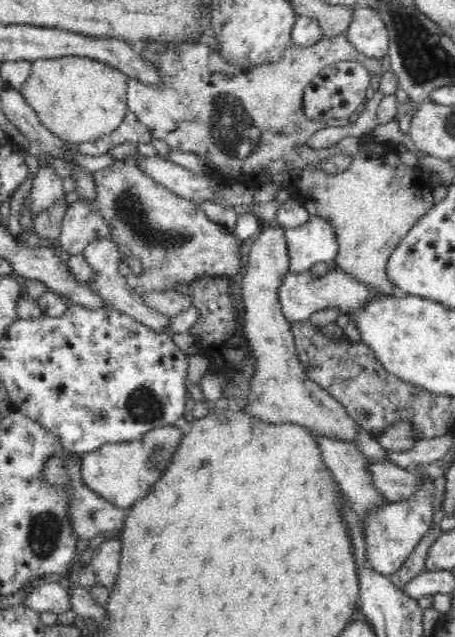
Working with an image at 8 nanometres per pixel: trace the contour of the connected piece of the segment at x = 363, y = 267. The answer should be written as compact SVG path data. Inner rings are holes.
M339 34L334 38L321 38L309 47L290 45L287 49L284 49L283 55L277 61L262 63L261 65L252 68L241 68L239 64L233 64L229 62L229 60L221 58L217 52L213 51L212 46L201 43L179 43L179 45L171 43L171 45L166 46L164 52L151 52L150 50L144 50L141 51L141 54L143 59L150 61L150 63L158 69L159 75L162 77L162 84L160 86L154 86L143 83L135 78L128 78L126 102L128 110L132 111L136 115L136 118L143 123L143 125L146 125L149 128L153 138L165 141L172 150L175 149L182 153L193 153L199 156L199 158L208 161L211 165L215 165L215 169L217 169L217 173L219 173L218 175L222 179L229 177L231 182L243 183L253 190L268 182L275 183L275 185L277 185L280 189L288 190L291 194L291 198L297 200L303 207L305 207L311 216L327 218L332 222L333 230L337 232L337 242L339 242L337 257L335 257L333 264L339 266L341 270L351 275L351 278L355 277L355 280L363 282L363 284L369 286L369 288L379 290L379 293L392 294L397 291L397 286L395 286L395 284L387 278L387 261L389 261L391 253L397 249L399 241L403 241L403 237L409 233L409 229L411 229L411 227L419 221L420 217L423 217L423 214L427 213L427 211L433 207L435 203L433 193L436 191L437 187L432 181L432 174L424 171L423 169L403 164L399 158L401 152L397 150L395 143L373 142L369 135L363 135L359 138L355 136L345 137L331 147L323 147L320 149L314 149L311 145L309 145L309 143L307 143L307 141L309 141L309 137L311 137L313 133L317 133L317 131L321 131L321 129L325 129L325 127L341 127L343 125L355 123L355 121L359 119L359 115L363 113L363 109L367 107L367 103L369 103L369 100L373 97L375 91L378 90L381 75L385 72L381 65L381 60L374 58L369 59L364 53L357 51L357 49L353 47L353 44L347 40L347 36L345 36L345 34ZM349 59L351 61L357 60L370 68L372 72L372 84L370 85L371 93L369 93L369 97L363 100L363 103L359 105L359 111L355 111L355 115L353 115L353 117L343 117L325 121L315 121L307 118L307 116L305 116L305 112L303 112L303 93L305 91L305 87L313 81L313 77L321 73L322 69L325 69L327 66L333 65L334 63L344 62ZM335 155L351 155L355 157L355 159L351 161L351 167L349 167L347 171L343 171L343 173L331 175L322 171L322 169L320 169L320 163L324 159Z

